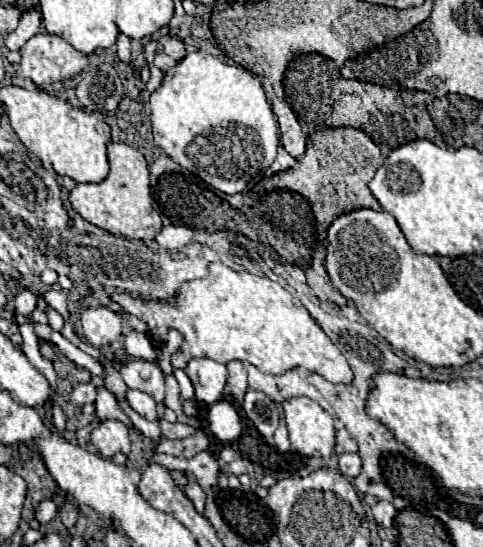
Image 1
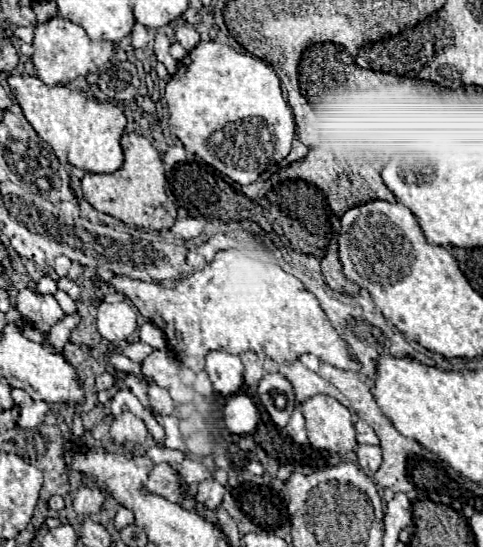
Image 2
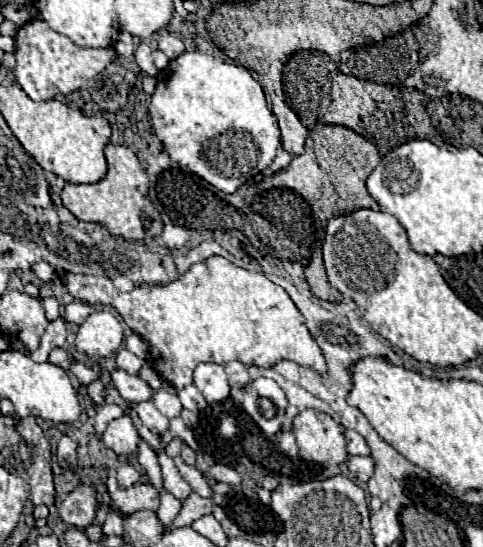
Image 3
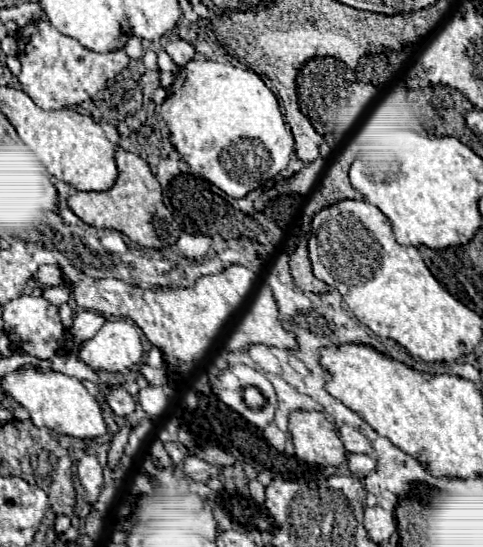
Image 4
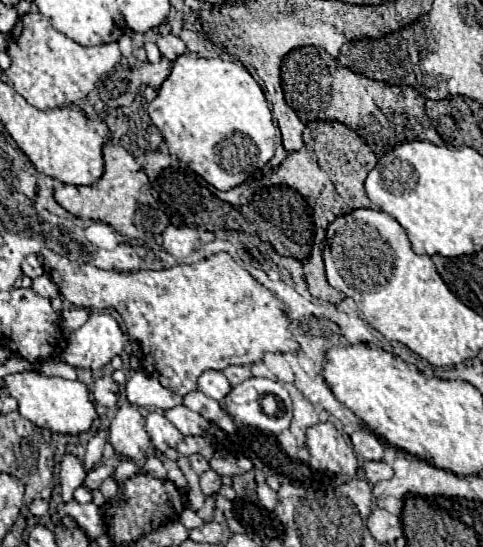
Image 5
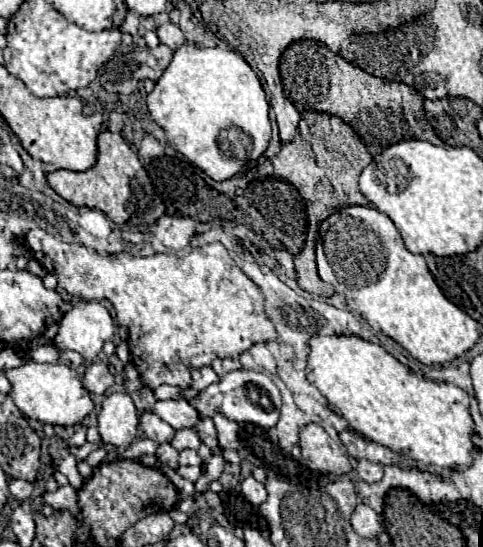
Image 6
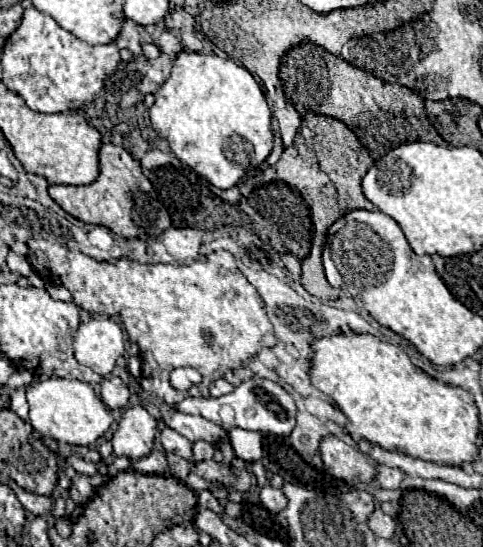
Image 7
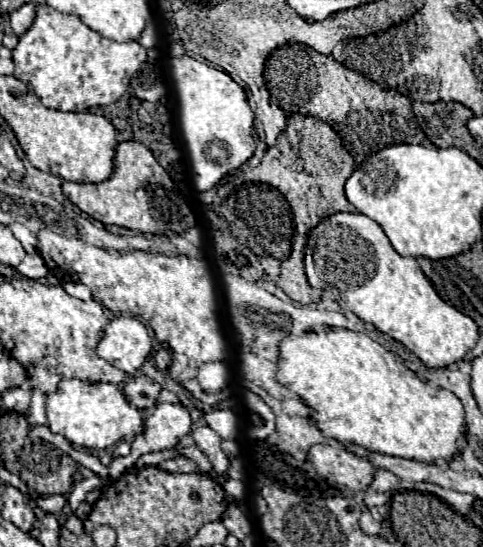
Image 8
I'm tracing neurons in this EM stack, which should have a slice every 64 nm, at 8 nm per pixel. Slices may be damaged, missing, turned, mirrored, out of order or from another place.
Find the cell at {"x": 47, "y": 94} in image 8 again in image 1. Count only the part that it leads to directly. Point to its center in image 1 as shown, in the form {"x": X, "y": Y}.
{"x": 46, "y": 60}

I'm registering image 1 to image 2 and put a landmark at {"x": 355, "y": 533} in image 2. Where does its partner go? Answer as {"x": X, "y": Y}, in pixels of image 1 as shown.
{"x": 341, "y": 542}

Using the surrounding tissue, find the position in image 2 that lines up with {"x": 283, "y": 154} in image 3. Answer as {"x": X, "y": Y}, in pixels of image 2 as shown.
{"x": 298, "y": 145}

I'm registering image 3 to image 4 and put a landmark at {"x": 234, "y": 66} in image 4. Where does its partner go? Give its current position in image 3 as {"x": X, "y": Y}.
{"x": 223, "y": 59}

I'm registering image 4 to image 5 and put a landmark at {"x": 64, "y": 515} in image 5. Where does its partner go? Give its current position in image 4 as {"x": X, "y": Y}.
{"x": 86, "y": 528}

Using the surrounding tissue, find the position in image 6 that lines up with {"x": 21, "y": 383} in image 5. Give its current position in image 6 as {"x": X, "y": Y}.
{"x": 9, "y": 367}

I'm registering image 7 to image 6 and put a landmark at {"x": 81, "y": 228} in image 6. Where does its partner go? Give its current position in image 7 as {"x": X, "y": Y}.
{"x": 88, "y": 242}

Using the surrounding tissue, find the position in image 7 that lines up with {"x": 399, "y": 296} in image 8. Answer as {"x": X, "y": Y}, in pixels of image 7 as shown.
{"x": 412, "y": 294}

